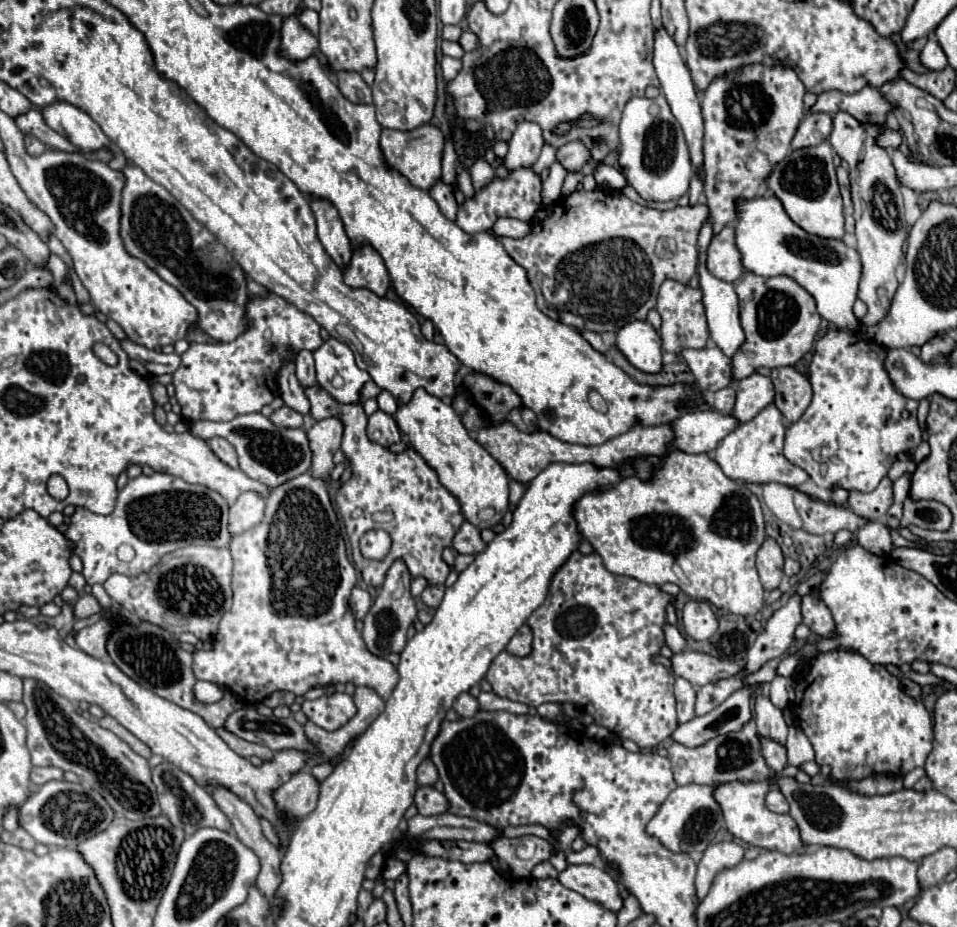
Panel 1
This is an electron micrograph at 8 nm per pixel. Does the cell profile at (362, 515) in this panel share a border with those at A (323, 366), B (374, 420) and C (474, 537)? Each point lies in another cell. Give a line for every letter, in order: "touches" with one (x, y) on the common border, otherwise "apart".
A: touches (334, 398)
B: touches (369, 439)
C: touches (455, 533)

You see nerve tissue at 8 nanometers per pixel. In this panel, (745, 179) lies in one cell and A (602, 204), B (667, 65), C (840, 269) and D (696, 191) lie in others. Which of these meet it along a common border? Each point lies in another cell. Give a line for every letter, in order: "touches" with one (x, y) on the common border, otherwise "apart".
A: touches (708, 209)
B: touches (702, 138)
C: touches (739, 197)
D: touches (703, 188)

